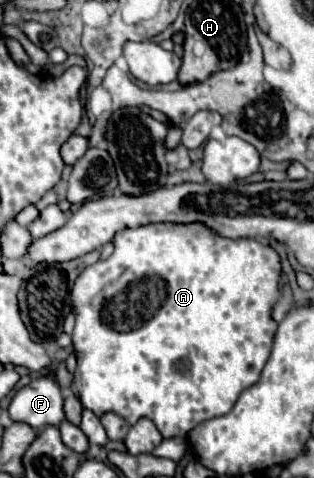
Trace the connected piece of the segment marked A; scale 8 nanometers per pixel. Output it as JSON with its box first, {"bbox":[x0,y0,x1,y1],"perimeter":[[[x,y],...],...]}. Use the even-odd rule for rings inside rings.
{"bbox":[71,223,280,439],"perimeter":[[[156,223],[156,225],[138,227],[138,229],[124,229],[114,236],[113,244],[112,255],[106,260],[99,260],[86,267],[78,275],[71,291],[71,306],[76,315],[76,325],[72,331],[72,345],[74,345],[76,359],[80,363],[80,375],[78,375],[78,365],[74,371],[74,381],[72,381],[74,393],[78,393],[82,407],[90,409],[98,417],[102,417],[104,413],[116,413],[128,425],[134,425],[140,417],[148,417],[156,423],[162,437],[166,437],[166,439],[168,437],[186,437],[188,431],[194,429],[194,425],[198,425],[206,419],[212,419],[212,417],[226,415],[234,407],[234,401],[238,399],[238,395],[258,381],[262,367],[270,357],[270,347],[272,347],[272,339],[276,333],[276,321],[272,321],[270,315],[272,315],[272,305],[280,297],[280,289],[278,289],[280,259],[278,259],[276,251],[268,245],[256,243],[254,239],[218,237],[214,231],[210,231],[202,223],[190,223],[190,225]]]}

